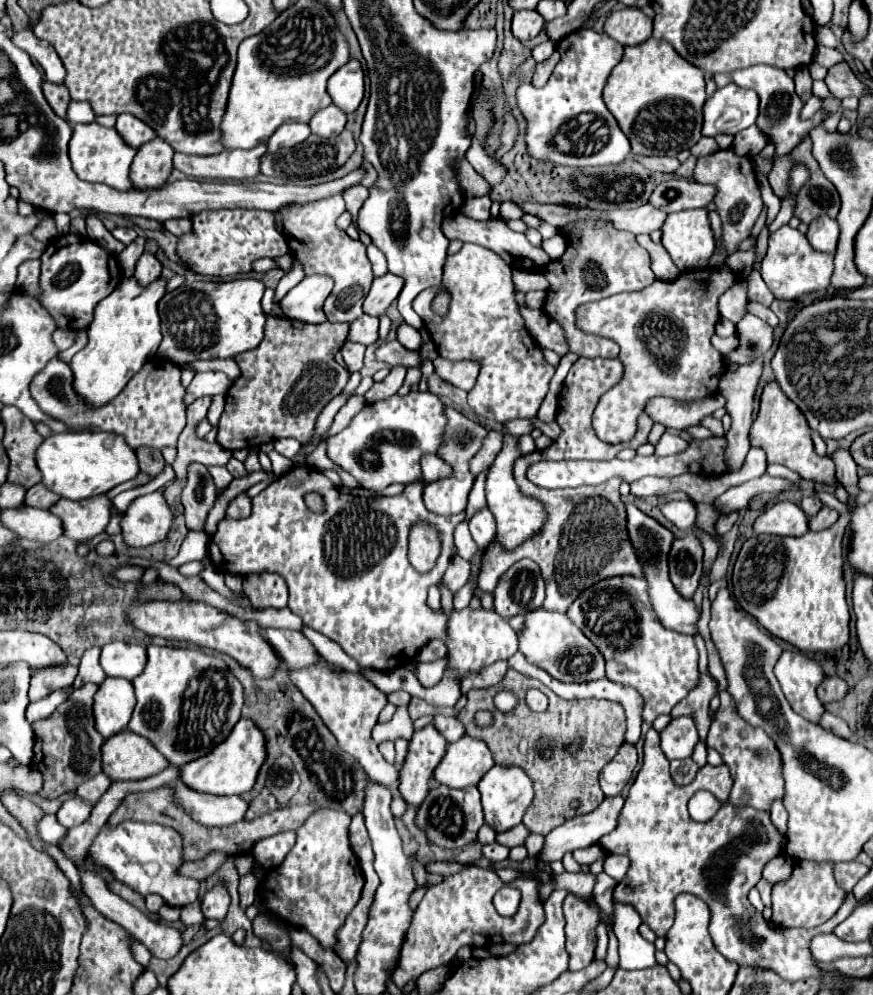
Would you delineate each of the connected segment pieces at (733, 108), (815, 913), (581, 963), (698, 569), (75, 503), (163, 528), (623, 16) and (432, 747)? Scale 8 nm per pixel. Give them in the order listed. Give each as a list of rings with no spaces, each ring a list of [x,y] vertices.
[[[734,82],[718,88],[704,104],[704,136],[738,134],[752,126],[758,116],[758,96],[754,90],[744,90]]]
[[[796,862],[792,878],[788,882],[776,884],[772,888],[772,922],[778,926],[820,926],[828,922],[844,902],[846,892],[836,886],[832,876],[832,864],[816,864],[816,862]]]
[[[574,894],[564,898],[564,916],[566,916],[566,952],[568,969],[578,971],[586,968],[594,958],[596,934],[594,928],[600,922],[598,910],[578,900]]]
[[[694,534],[678,538],[672,544],[668,562],[670,562],[670,580],[674,588],[684,596],[692,598],[702,576],[702,558],[704,550]]]
[[[104,494],[86,500],[60,498],[50,512],[62,520],[64,536],[72,538],[74,542],[84,542],[100,536],[106,530],[110,520],[110,500]]]
[[[156,490],[152,494],[140,496],[128,506],[120,522],[122,536],[128,546],[150,546],[166,538],[172,516],[174,514],[168,508],[162,492]]]
[[[624,8],[608,16],[604,32],[622,46],[636,46],[650,38],[652,20],[638,8]]]
[[[432,724],[416,730],[408,744],[408,754],[400,768],[398,792],[408,806],[420,806],[428,794],[434,768],[446,752],[446,740]]]

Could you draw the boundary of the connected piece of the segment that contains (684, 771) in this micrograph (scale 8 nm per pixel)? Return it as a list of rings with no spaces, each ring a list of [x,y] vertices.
[[[684,758],[684,760],[670,760],[670,774],[674,778],[676,784],[690,784],[694,780],[698,772],[698,766],[690,760],[690,758]]]

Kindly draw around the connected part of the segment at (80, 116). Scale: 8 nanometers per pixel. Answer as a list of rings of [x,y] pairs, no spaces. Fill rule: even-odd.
[[[70,102],[68,112],[66,112],[66,120],[70,124],[88,124],[88,122],[94,122],[94,114],[90,110],[90,104],[86,104],[86,102]]]

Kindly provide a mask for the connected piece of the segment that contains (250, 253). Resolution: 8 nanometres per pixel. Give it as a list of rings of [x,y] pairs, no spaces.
[[[208,210],[192,218],[192,234],[182,236],[178,244],[178,254],[182,260],[186,260],[188,268],[198,274],[206,276],[234,276],[234,274],[244,274],[250,272],[252,262],[258,258],[276,258],[282,254],[288,254],[288,244],[284,236],[276,230],[274,216],[272,212],[262,212],[262,210]]]

